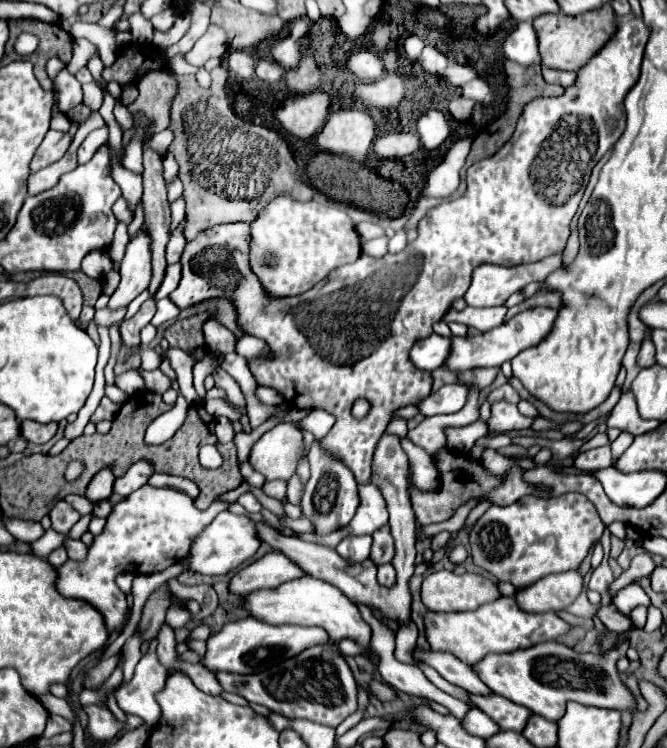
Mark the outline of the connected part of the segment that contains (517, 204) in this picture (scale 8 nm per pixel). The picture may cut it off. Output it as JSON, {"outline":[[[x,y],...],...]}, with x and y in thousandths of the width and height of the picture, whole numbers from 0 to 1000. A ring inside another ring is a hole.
{"outline":[[[943,24],[943,27],[925,27],[925,45],[916,51],[916,56],[910,56],[910,61],[904,67],[898,67],[898,72],[883,80],[868,96],[865,96],[865,110],[847,120],[844,128],[838,131],[808,131],[808,134],[796,134],[796,139],[790,139],[790,144],[784,144],[784,152],[775,163],[775,171],[772,171],[772,179],[766,182],[766,187],[739,209],[727,211],[727,214],[718,214],[712,217],[703,227],[700,227],[700,254],[691,265],[685,267],[676,267],[676,270],[664,270],[658,273],[655,278],[649,278],[640,291],[634,291],[628,297],[628,316],[625,321],[616,326],[619,332],[619,361],[622,361],[622,369],[619,369],[619,380],[616,380],[616,340],[613,342],[604,342],[604,340],[580,340],[574,348],[559,348],[556,342],[547,342],[541,340],[535,350],[529,353],[520,353],[520,356],[508,356],[502,358],[493,369],[490,369],[490,377],[481,374],[478,380],[472,380],[466,388],[460,388],[457,393],[448,393],[448,396],[430,396],[430,398],[409,398],[400,393],[400,388],[394,385],[394,380],[388,377],[388,372],[382,369],[382,364],[376,361],[376,353],[373,353],[373,326],[376,326],[376,302],[367,299],[367,297],[346,297],[346,299],[325,299],[313,307],[304,307],[295,313],[292,321],[280,324],[277,329],[277,337],[271,342],[271,353],[274,353],[274,369],[271,369],[271,377],[268,382],[253,393],[253,398],[268,409],[268,412],[286,412],[292,406],[301,406],[307,401],[316,401],[316,398],[340,398],[346,401],[346,406],[352,409],[352,417],[355,417],[355,436],[361,444],[367,447],[376,447],[376,449],[385,449],[391,452],[400,463],[403,463],[403,473],[400,476],[391,476],[391,479],[376,479],[373,481],[373,495],[376,500],[382,503],[385,513],[388,516],[400,516],[400,519],[409,519],[415,521],[424,535],[439,543],[439,545],[448,545],[448,548],[487,548],[487,551],[496,551],[505,564],[502,570],[496,572],[496,578],[478,588],[484,604],[490,604],[496,612],[502,612],[505,618],[517,620],[535,639],[535,644],[550,644],[556,639],[556,623],[559,623],[559,610],[562,610],[562,599],[571,588],[571,583],[577,580],[577,572],[583,567],[583,561],[589,559],[589,553],[604,545],[604,543],[613,543],[613,540],[625,540],[631,537],[634,532],[643,529],[646,524],[646,500],[643,497],[634,497],[628,492],[622,492],[616,484],[613,484],[613,468],[616,468],[616,460],[628,452],[640,452],[643,447],[649,447],[649,433],[658,430],[673,414],[676,414],[676,406],[685,401],[685,398],[694,398],[694,393],[700,390],[703,380],[706,380],[706,369],[709,369],[709,361],[718,356],[718,353],[748,353],[748,356],[775,356],[775,353],[793,353],[793,350],[808,350],[820,342],[826,342],[826,337],[838,337],[838,332],[847,332],[850,326],[850,318],[853,318],[853,299],[856,299],[856,291],[862,289],[865,283],[865,275],[874,265],[874,257],[877,257],[877,249],[883,243],[883,235],[886,235],[886,227],[889,222],[901,214],[901,209],[922,195],[922,190],[928,187],[928,182],[934,179],[934,171],[937,171],[937,142],[934,142],[934,134],[940,128],[940,123],[955,112],[958,107],[958,99],[961,99],[961,80],[964,80],[964,67],[967,67],[967,59],[970,59],[970,51],[973,51],[973,43],[967,37],[967,32],[955,24]],[[535,532],[550,532],[559,545],[556,551],[544,559],[544,561],[535,561],[526,556],[526,543]]]}

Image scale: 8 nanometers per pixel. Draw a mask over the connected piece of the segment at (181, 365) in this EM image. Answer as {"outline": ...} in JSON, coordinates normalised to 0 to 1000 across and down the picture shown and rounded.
{"outline":[[[256,465],[253,473],[250,473],[250,479],[256,481],[256,492],[259,492],[262,500],[265,500],[268,524],[277,529],[277,535],[280,535],[283,540],[298,540],[301,532],[295,529],[295,524],[292,524],[292,519],[289,519],[289,500],[286,500],[292,481],[289,481],[280,471],[274,471],[274,468],[268,468],[268,465]]]}

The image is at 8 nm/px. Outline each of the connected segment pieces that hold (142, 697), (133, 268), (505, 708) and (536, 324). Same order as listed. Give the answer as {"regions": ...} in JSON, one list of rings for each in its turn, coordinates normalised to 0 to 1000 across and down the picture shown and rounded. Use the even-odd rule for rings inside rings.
{"regions":[[[[229,856],[223,872],[208,882],[199,906],[172,922],[178,947],[187,955],[208,957],[223,973],[229,973],[232,963],[238,963],[238,941],[232,939],[232,928],[250,909],[250,896],[235,880],[234,862],[235,856]]],[[[214,299],[202,318],[190,326],[187,345],[178,356],[181,377],[172,393],[163,401],[163,412],[172,414],[178,409],[190,409],[202,396],[220,388],[226,374],[226,316],[220,302]]],[[[706,928],[706,936],[718,949],[730,952],[730,957],[736,957],[736,963],[742,963],[751,976],[784,979],[793,960],[799,957],[799,952],[793,947],[784,947],[781,941],[772,941],[745,928],[736,928],[736,930],[709,930]]],[[[796,412],[790,417],[775,420],[772,425],[766,425],[763,430],[727,444],[727,447],[715,447],[715,449],[679,449],[676,452],[676,471],[667,481],[667,492],[679,495],[679,497],[694,497],[694,495],[709,495],[709,492],[739,492],[739,489],[751,489],[760,481],[769,481],[781,468],[796,465],[802,460],[808,460],[826,441],[829,428],[835,422],[835,414],[826,412]]]]}

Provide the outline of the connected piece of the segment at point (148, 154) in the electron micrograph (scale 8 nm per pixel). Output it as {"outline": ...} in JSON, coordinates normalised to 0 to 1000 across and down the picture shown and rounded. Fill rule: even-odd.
{"outline":[[[226,179],[214,190],[214,278],[223,281],[223,299],[229,299],[229,388],[223,393],[232,396],[250,358],[247,332],[253,324],[256,281],[244,238],[244,209],[220,195],[223,187]]]}

